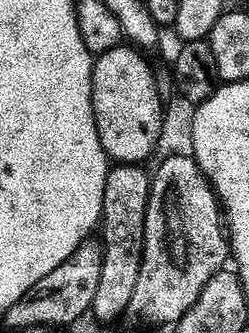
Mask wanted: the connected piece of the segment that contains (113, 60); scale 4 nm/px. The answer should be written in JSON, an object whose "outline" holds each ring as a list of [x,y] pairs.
{"outline":[[[122,44],[111,48],[107,52],[96,55],[93,60],[93,75],[91,76],[91,104],[93,105],[93,115],[95,116],[95,128],[99,132],[99,144],[103,144],[105,157],[117,164],[141,164],[146,160],[145,157],[157,146],[157,141],[161,138],[161,109],[163,103],[160,100],[159,92],[156,88],[156,76],[154,67],[149,67],[149,62],[144,58],[140,49],[134,48],[129,44]]]}

